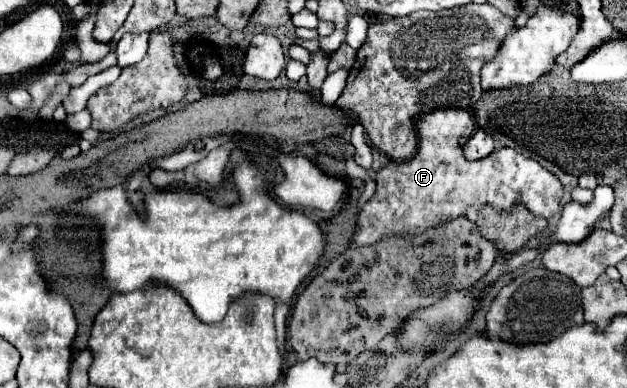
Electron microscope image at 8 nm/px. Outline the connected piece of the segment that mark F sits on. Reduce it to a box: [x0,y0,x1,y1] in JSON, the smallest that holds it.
[352,109,562,245]

